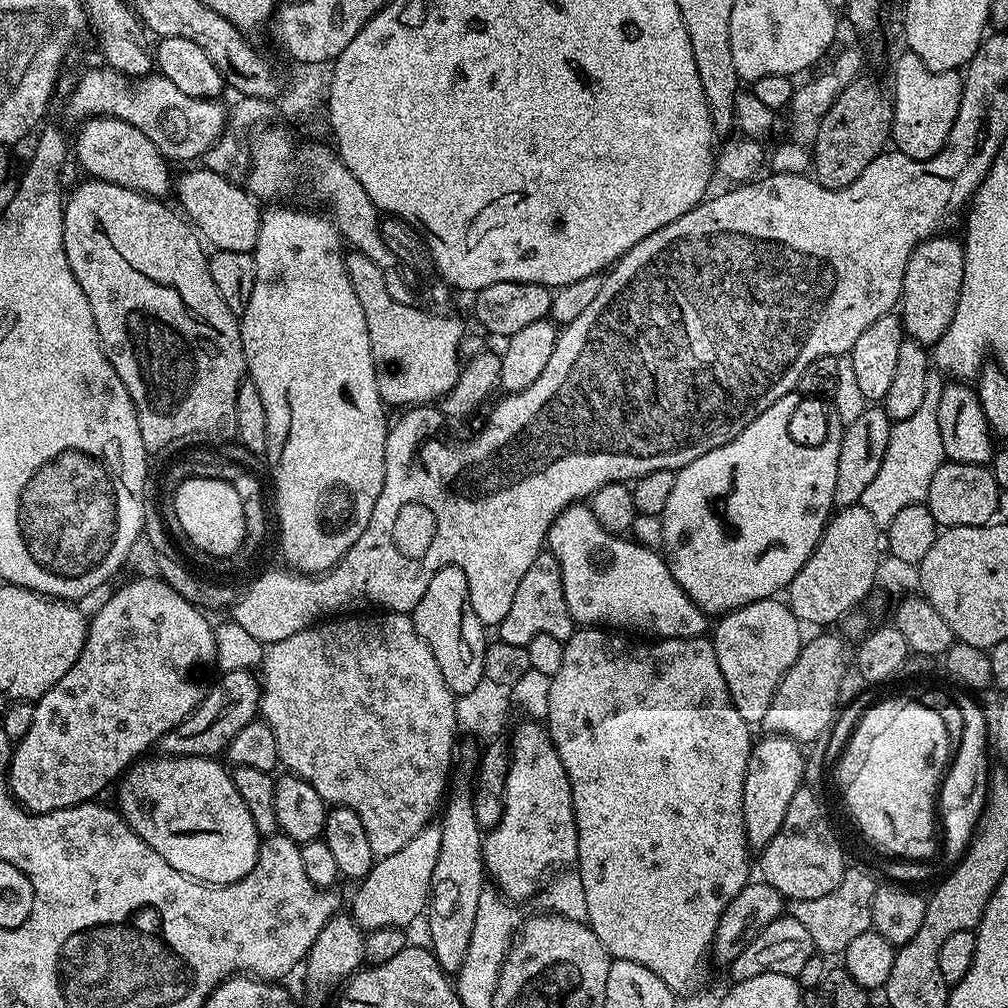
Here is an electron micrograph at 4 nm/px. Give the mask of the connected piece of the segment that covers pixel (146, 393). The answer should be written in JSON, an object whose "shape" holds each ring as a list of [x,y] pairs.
{"shape":[[[88,178],[85,181],[85,184],[78,185],[73,192],[69,191],[64,202],[66,258],[70,262],[70,270],[74,270],[74,278],[78,278],[78,286],[82,286],[82,294],[86,294],[86,302],[90,302],[90,310],[94,313],[94,326],[98,326],[106,358],[110,366],[114,366],[118,378],[122,378],[122,386],[126,386],[134,402],[138,414],[138,430],[142,430],[144,449],[150,454],[156,454],[163,448],[178,443],[179,440],[212,442],[208,440],[229,439],[231,441],[236,431],[234,398],[238,398],[238,386],[246,376],[240,321],[237,313],[232,312],[230,306],[226,306],[226,302],[222,302],[222,294],[218,294],[218,286],[214,286],[214,278],[210,278],[209,253],[204,252],[205,245],[201,237],[175,207],[167,208],[163,199],[143,196],[140,192],[130,190],[126,186],[118,186],[114,182],[95,178]]]}

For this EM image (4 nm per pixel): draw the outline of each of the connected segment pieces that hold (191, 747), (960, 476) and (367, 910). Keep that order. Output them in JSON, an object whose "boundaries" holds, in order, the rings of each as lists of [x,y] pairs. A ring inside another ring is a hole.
{"boundaries":[[[[249,669],[225,671],[216,685],[205,691],[193,712],[174,730],[158,741],[158,748],[165,756],[206,756],[216,758],[227,749],[228,742],[251,720],[257,719],[260,711],[261,681],[257,673]],[[256,674],[256,676],[255,676]],[[220,752],[220,753],[219,753]]],[[[944,462],[930,481],[927,506],[941,529],[993,523],[1000,511],[1000,487],[991,467]]],[[[433,822],[402,850],[389,856],[381,856],[373,863],[370,874],[355,885],[356,893],[352,896],[350,914],[356,923],[365,930],[375,928],[402,928],[407,929],[416,919],[425,915],[428,907],[428,897],[432,894],[432,879],[434,866],[438,863],[438,852],[442,850],[442,830],[439,823]]]]}

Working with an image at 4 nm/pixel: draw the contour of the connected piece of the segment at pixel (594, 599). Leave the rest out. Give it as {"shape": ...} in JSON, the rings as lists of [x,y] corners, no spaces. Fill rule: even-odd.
{"shape":[[[577,502],[558,514],[548,531],[546,548],[554,558],[558,558],[566,606],[577,625],[603,626],[624,634],[641,632],[644,635],[641,637],[661,640],[704,636],[709,631],[709,617],[682,590],[682,586],[674,582],[674,574],[670,574],[667,559],[657,549],[637,544],[627,535],[607,532],[587,503]]]}

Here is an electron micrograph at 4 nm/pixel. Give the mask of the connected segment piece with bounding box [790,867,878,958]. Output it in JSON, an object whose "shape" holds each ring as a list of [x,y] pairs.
{"shape":[[[849,867],[844,873],[842,882],[830,890],[830,894],[822,894],[822,898],[809,900],[794,900],[790,904],[790,914],[810,933],[813,949],[825,957],[842,954],[858,934],[866,934],[872,928],[872,906],[874,894],[878,887],[875,880],[868,872],[860,868]]]}

